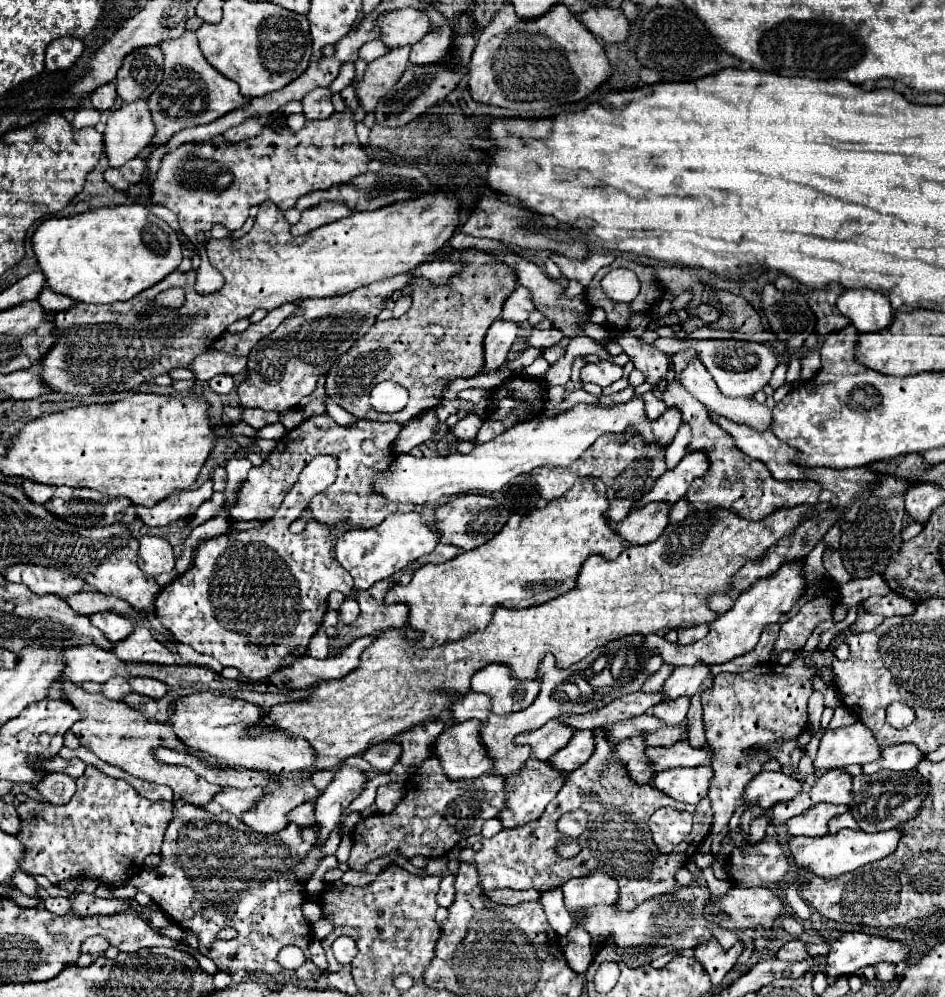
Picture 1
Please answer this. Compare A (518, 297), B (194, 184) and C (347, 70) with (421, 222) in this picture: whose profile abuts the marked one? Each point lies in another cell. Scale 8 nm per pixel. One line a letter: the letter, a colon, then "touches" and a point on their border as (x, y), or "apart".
A: apart
B: touches (273, 204)
C: apart

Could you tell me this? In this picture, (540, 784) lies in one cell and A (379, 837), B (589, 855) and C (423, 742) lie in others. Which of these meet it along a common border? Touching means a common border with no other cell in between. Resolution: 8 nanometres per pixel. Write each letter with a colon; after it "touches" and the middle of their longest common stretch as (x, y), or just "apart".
A: touches (504, 797)
B: touches (529, 822)
C: apart

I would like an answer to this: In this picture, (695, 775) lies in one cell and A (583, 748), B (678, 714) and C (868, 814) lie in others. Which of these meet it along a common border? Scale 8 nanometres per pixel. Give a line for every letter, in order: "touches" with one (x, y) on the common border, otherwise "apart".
A: apart
B: apart
C: apart

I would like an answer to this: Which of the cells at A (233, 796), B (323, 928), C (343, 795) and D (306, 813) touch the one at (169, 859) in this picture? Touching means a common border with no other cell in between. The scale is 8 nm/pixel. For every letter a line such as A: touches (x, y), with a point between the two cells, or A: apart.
A: touches (220, 813)
B: touches (312, 932)
C: touches (317, 832)
D: touches (301, 824)

